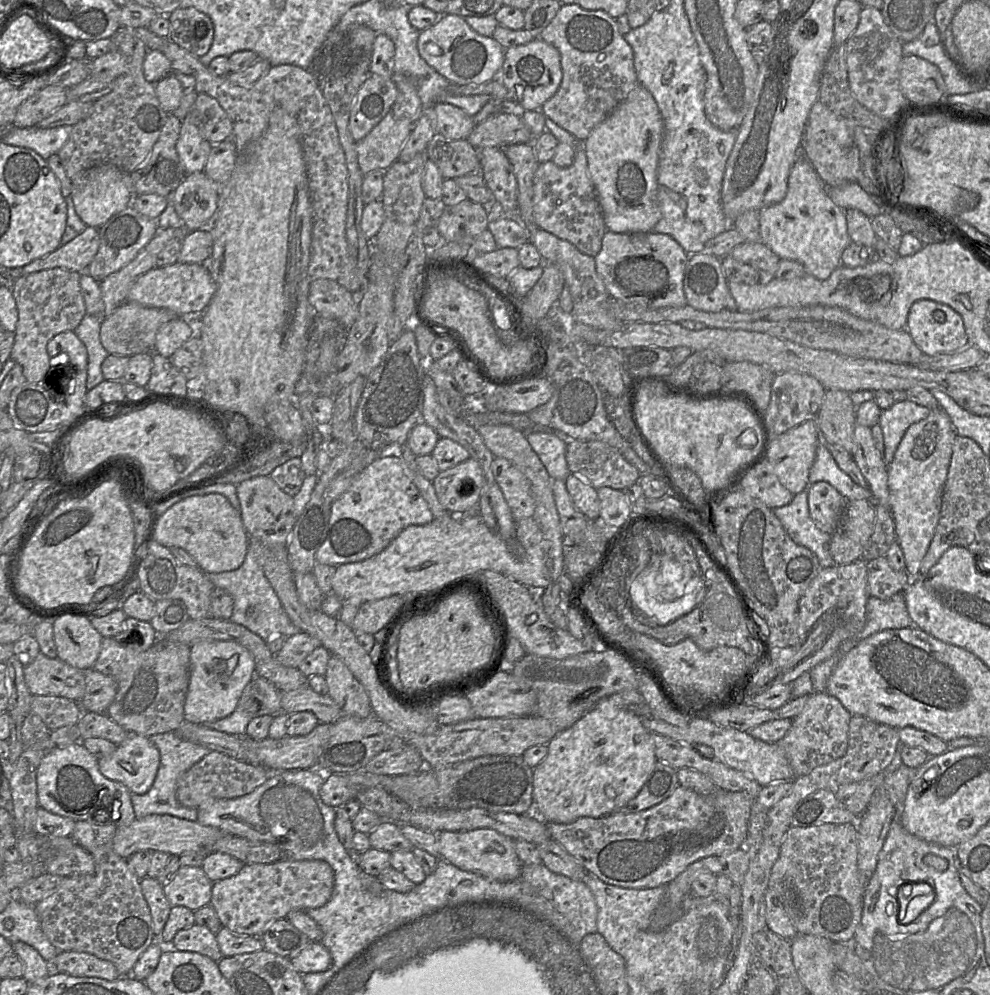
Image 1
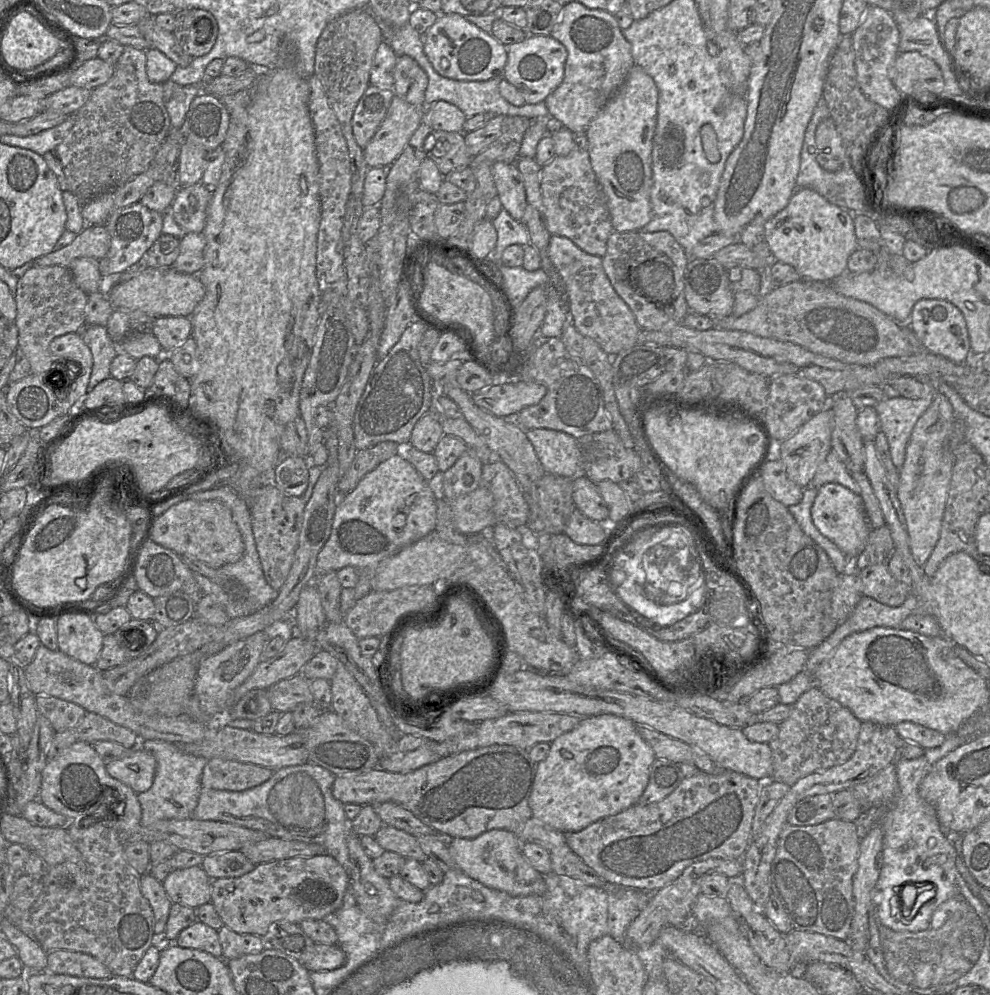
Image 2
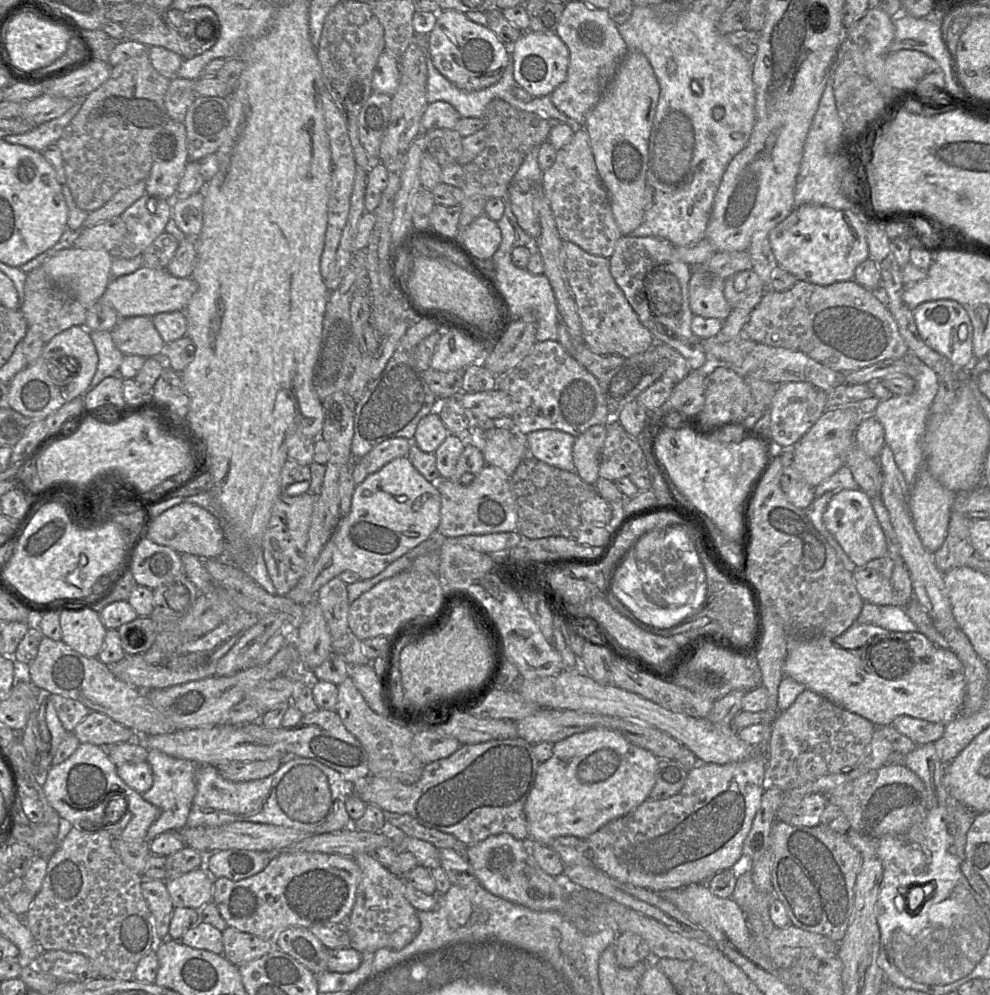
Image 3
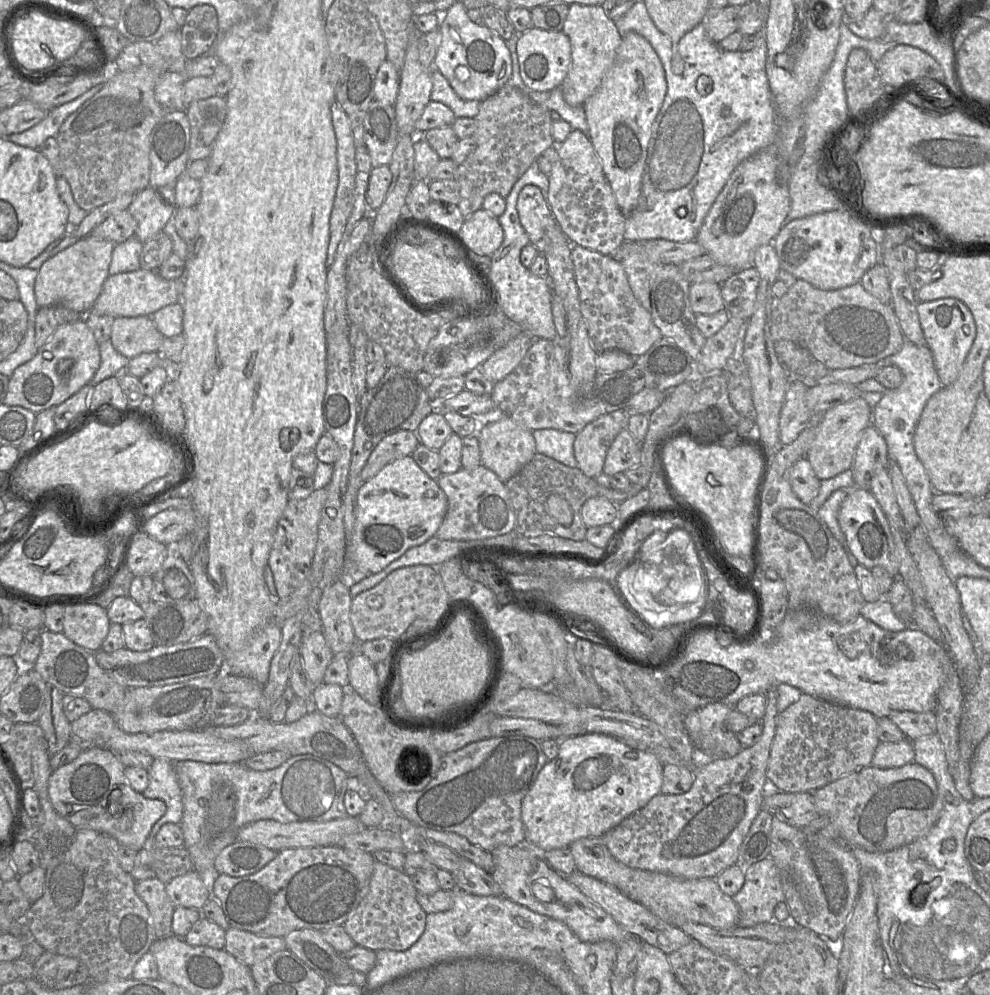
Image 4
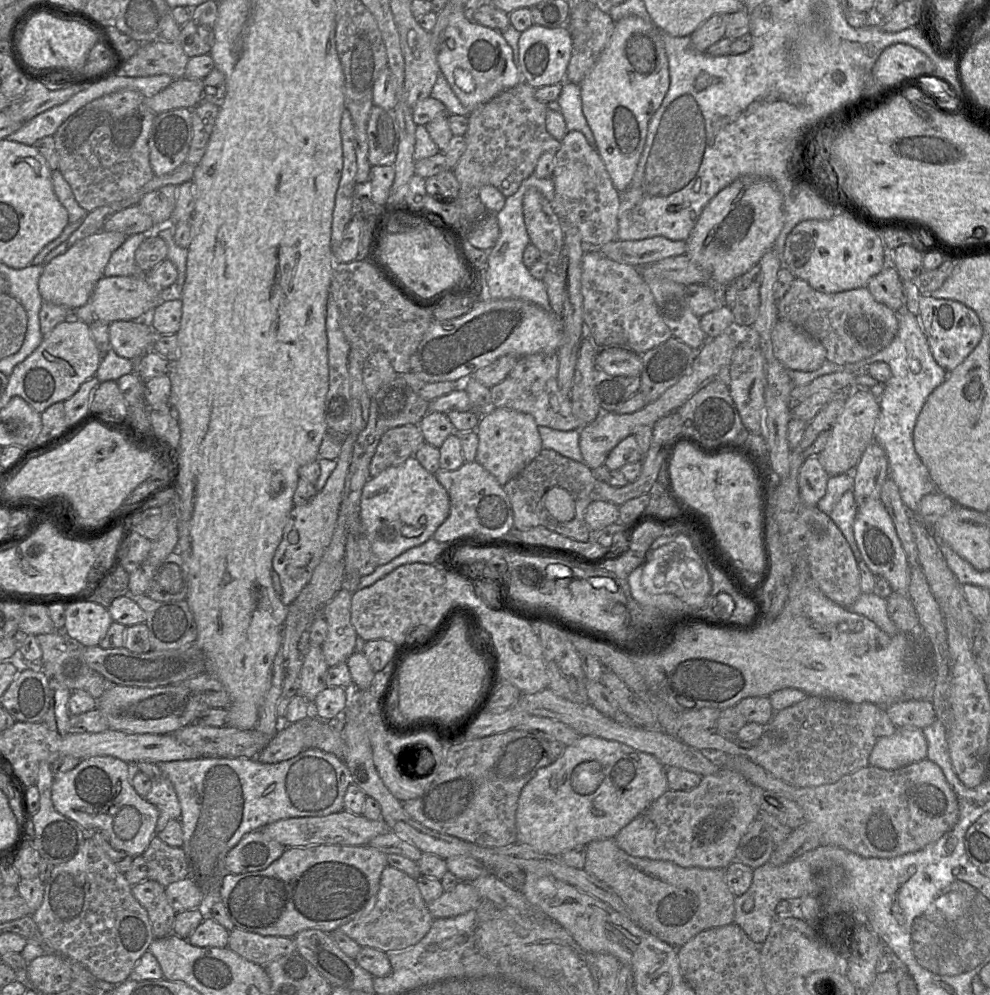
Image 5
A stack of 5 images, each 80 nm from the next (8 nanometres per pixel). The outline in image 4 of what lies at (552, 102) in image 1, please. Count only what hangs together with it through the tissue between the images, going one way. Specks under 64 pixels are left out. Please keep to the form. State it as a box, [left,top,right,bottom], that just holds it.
[560,3,622,106]

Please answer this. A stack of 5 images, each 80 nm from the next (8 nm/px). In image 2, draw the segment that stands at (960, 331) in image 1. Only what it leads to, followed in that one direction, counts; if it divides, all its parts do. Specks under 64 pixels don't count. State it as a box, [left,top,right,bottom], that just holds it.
[908,299,971,363]

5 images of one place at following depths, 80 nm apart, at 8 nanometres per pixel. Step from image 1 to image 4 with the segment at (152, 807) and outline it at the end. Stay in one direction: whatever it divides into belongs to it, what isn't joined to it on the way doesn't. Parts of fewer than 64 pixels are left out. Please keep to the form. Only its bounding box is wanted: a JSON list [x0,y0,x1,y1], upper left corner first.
[143,758,183,843]

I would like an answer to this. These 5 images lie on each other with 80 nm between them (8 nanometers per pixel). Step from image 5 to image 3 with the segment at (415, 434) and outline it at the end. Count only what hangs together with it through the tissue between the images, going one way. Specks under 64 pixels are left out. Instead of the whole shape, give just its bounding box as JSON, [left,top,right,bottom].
[353,437,413,485]

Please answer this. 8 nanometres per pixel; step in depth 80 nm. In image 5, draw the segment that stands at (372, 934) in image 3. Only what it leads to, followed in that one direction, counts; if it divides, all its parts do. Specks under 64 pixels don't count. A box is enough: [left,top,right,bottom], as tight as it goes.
[338,865,433,952]

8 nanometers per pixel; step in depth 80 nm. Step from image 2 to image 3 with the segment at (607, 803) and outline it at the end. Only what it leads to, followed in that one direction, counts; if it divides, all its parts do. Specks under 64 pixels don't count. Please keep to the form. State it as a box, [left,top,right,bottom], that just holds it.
[525,728,658,846]

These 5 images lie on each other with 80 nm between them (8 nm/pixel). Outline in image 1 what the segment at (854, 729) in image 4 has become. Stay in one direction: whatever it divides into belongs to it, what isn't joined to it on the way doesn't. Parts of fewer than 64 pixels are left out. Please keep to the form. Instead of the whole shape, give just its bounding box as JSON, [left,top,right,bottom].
[777,693,851,777]

